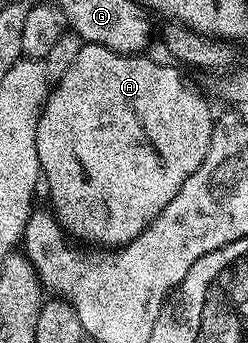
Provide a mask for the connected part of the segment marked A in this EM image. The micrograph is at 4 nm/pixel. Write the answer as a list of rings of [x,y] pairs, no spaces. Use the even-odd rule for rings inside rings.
[[[85,43],[78,59],[74,59],[74,67],[49,92],[38,119],[38,159],[46,185],[48,181],[54,216],[69,238],[92,247],[130,244],[178,195],[182,183],[202,167],[202,159],[210,151],[212,109],[179,73],[181,70],[172,65],[159,65],[148,55],[115,53]]]

